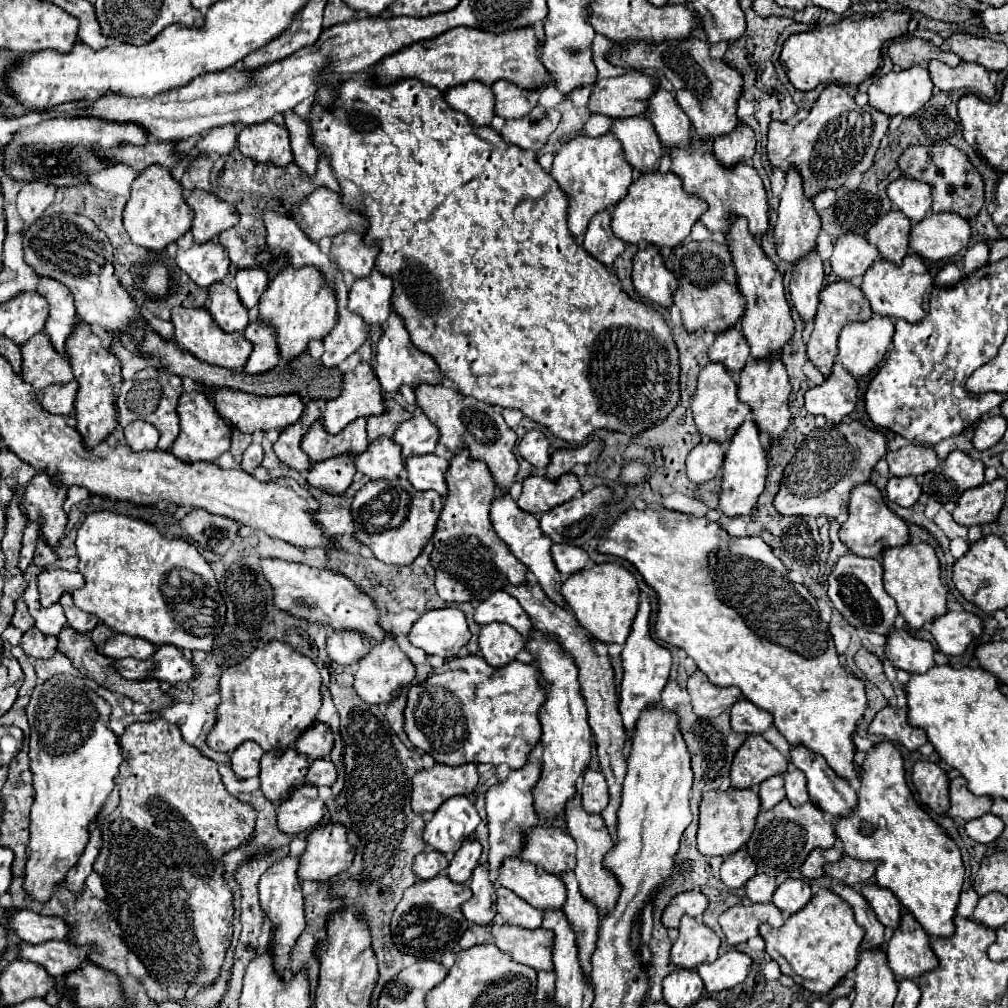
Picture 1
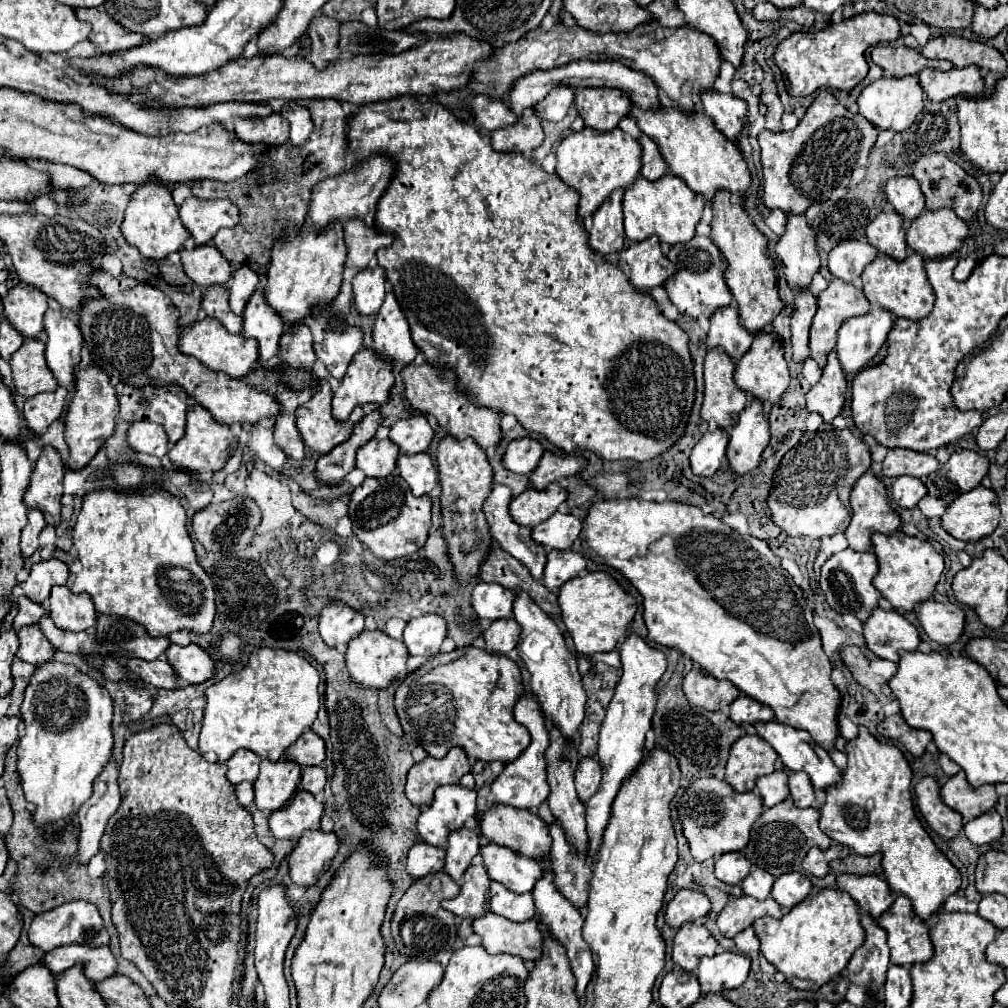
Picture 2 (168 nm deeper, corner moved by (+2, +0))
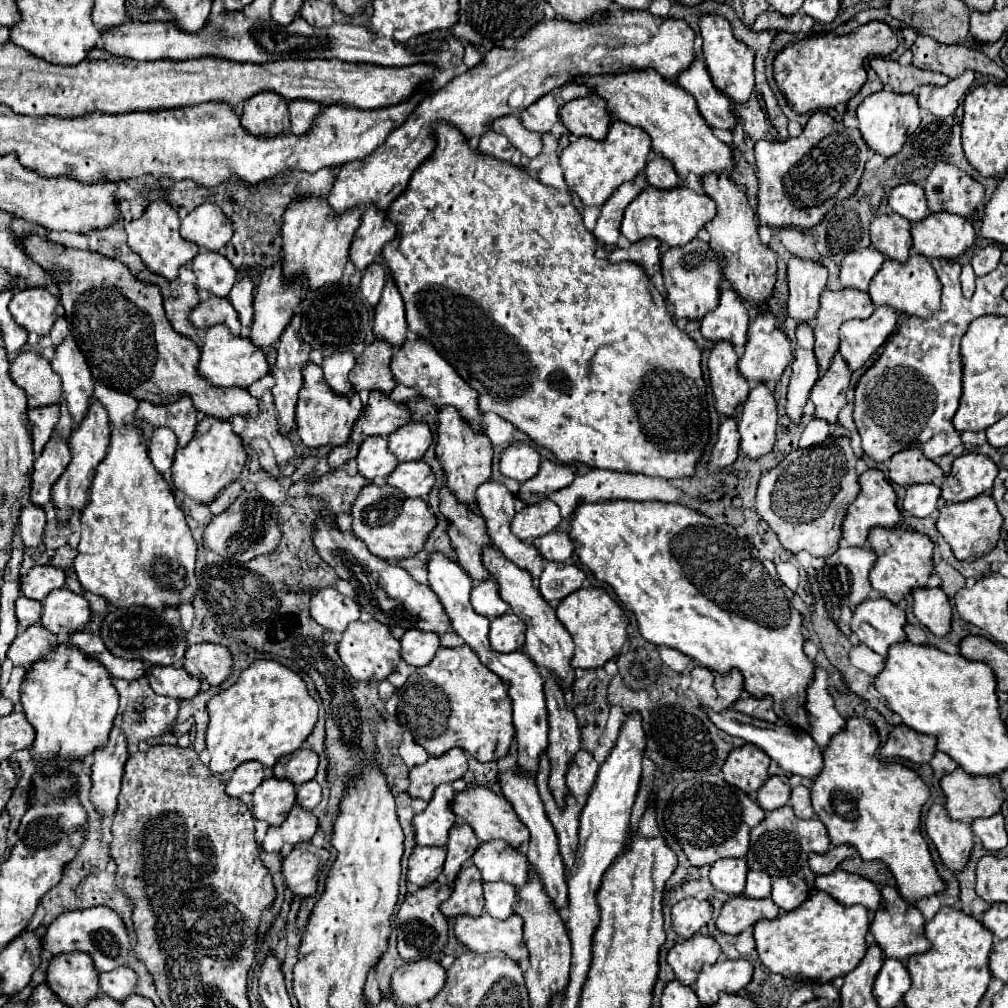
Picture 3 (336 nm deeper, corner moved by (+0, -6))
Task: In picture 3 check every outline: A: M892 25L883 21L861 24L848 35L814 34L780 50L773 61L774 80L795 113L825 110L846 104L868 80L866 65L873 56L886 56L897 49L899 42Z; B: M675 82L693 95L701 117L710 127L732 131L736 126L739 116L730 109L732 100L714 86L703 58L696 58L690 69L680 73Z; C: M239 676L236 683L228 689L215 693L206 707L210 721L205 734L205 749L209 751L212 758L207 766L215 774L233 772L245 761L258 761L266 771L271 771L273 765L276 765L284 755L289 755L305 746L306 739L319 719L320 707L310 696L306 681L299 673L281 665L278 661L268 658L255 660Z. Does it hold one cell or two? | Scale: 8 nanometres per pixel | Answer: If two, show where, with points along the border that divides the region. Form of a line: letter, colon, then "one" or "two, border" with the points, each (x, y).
A: one
B: one
C: one

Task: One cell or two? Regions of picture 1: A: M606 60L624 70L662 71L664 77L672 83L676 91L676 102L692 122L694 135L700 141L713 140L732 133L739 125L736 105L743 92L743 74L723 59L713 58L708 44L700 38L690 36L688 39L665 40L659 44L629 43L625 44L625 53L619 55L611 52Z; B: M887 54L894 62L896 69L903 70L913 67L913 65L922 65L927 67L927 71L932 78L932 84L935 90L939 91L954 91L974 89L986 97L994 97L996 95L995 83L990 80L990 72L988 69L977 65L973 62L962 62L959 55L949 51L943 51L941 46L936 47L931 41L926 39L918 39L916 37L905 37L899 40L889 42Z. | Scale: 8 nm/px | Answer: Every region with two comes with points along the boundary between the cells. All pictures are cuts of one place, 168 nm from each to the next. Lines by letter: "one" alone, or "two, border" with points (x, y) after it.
A: one
B: two, border (961, 62), (955, 66), (950, 66), (934, 58), (927, 66)

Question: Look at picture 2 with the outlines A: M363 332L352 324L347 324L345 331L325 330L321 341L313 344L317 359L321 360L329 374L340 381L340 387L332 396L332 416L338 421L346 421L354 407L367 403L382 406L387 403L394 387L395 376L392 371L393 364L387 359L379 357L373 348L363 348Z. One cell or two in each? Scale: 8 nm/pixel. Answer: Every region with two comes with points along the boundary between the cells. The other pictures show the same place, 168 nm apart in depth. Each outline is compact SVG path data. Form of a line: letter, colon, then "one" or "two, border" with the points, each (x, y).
A: two, border (363, 348), (349, 361), (341, 380)

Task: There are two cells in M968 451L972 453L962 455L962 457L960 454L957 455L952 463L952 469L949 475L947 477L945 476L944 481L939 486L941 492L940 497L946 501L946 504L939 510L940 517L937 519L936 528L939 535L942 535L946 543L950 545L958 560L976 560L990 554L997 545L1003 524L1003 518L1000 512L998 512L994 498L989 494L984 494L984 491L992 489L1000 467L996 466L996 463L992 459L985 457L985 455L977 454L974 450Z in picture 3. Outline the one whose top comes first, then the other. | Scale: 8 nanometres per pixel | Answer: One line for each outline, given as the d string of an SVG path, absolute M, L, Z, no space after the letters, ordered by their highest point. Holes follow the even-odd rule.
M974 450L968 451L972 453L962 457L957 455L949 475L939 486L940 497L946 504L972 500L984 494L984 491L991 490L999 473L1000 467L992 459Z
M981 494L972 500L945 504L939 510L936 528L939 535L950 545L958 560L976 560L990 554L1000 538L1003 518L994 498L989 494Z

